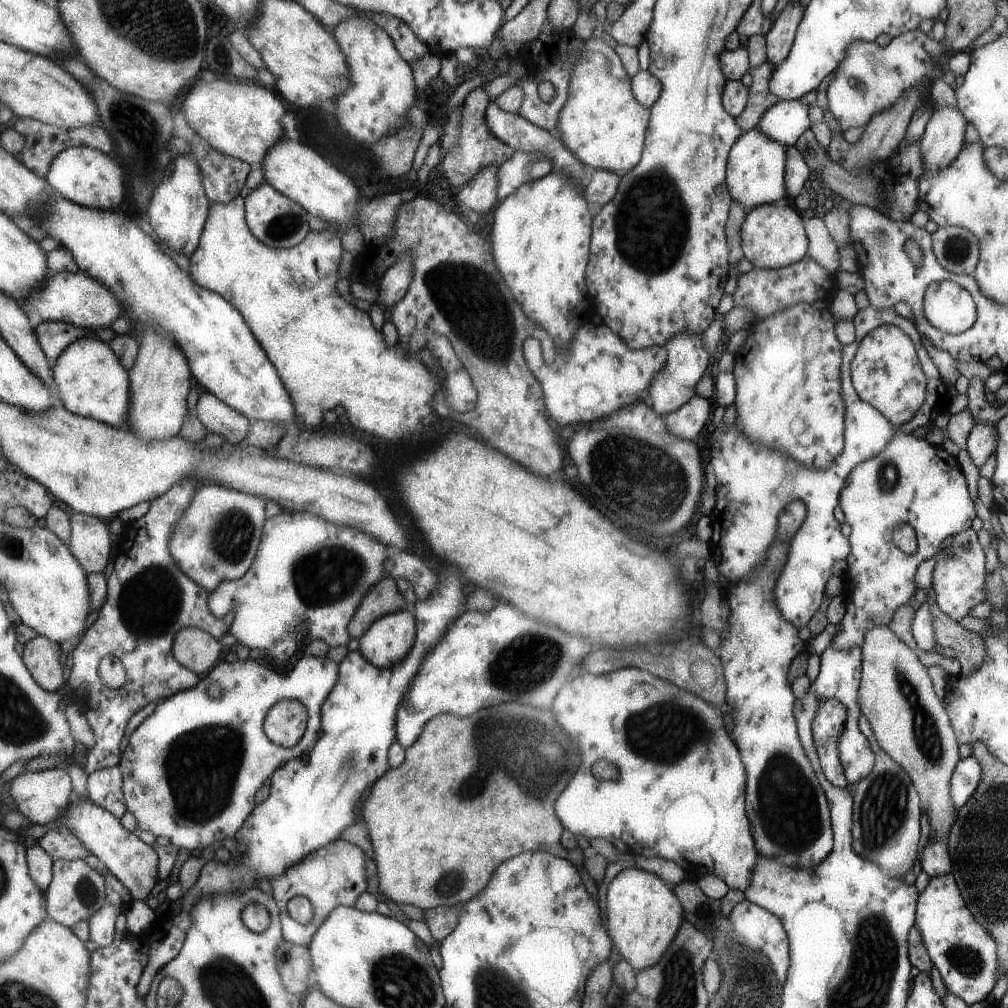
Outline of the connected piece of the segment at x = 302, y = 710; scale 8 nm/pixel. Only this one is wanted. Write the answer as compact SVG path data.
M283 699L268 712L263 730L281 747L294 747L308 729L308 708L297 699Z

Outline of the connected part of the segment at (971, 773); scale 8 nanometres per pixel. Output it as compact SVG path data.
M975 757L961 758L949 779L949 794L953 808L959 810L975 792L980 781L981 767Z

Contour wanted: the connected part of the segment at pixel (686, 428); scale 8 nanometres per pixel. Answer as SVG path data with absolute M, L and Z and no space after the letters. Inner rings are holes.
M695 394L677 410L664 415L664 423L669 434L693 441L699 430L705 426L709 414L711 414L709 400Z

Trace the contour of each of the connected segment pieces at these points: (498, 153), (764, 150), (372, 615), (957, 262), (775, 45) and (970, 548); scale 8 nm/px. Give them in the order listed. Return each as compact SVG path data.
M478 84L463 99L456 147L443 156L443 161L441 162L443 174L451 186L462 188L475 174L478 174L481 168L492 164L498 166L514 153L504 142L495 139L486 125L484 112L490 98L491 96L489 96L485 88Z
M754 128L743 131L729 149L724 174L724 181L732 200L738 202L747 211L759 205L785 201L787 199L784 177L784 166L787 164L786 148L785 145L768 139Z
M394 577L380 579L368 590L353 618L348 622L349 636L358 639L373 621L387 613L403 609L405 605L405 598L396 585L396 579Z
M937 227L930 234L932 251L941 266L956 275L971 275L979 262L978 238L965 227Z
M800 3L780 6L779 14L771 28L764 34L766 40L766 61L773 69L787 58L794 34L803 16Z
M971 527L957 533L957 538L951 539L951 546L945 555L936 557L937 561L932 571L931 586L936 605L951 620L958 621L968 615L973 605L984 599L981 590L984 588L985 554L977 541L977 534Z

